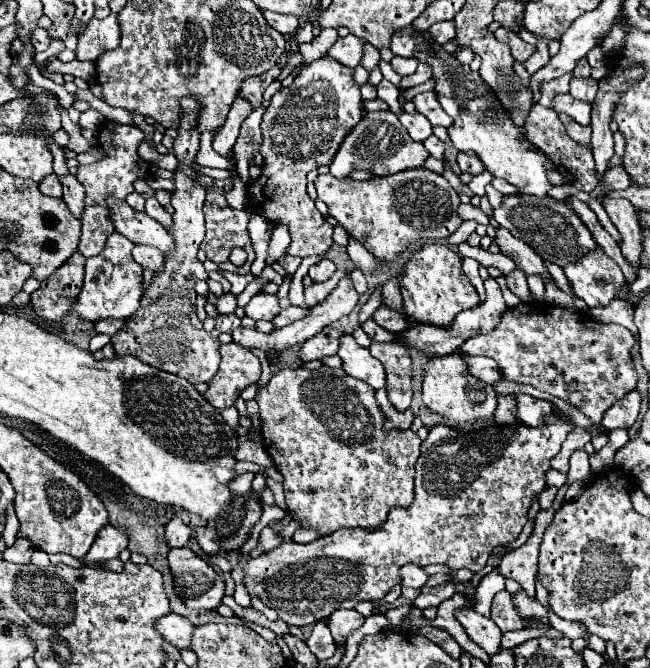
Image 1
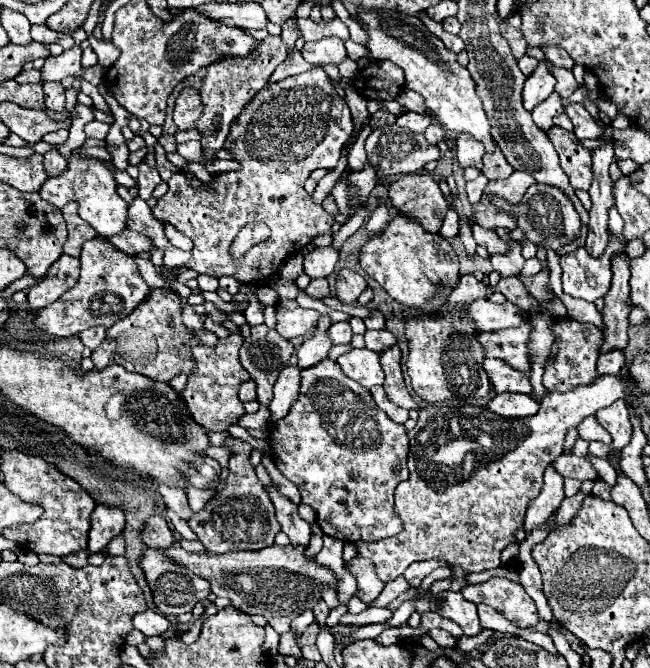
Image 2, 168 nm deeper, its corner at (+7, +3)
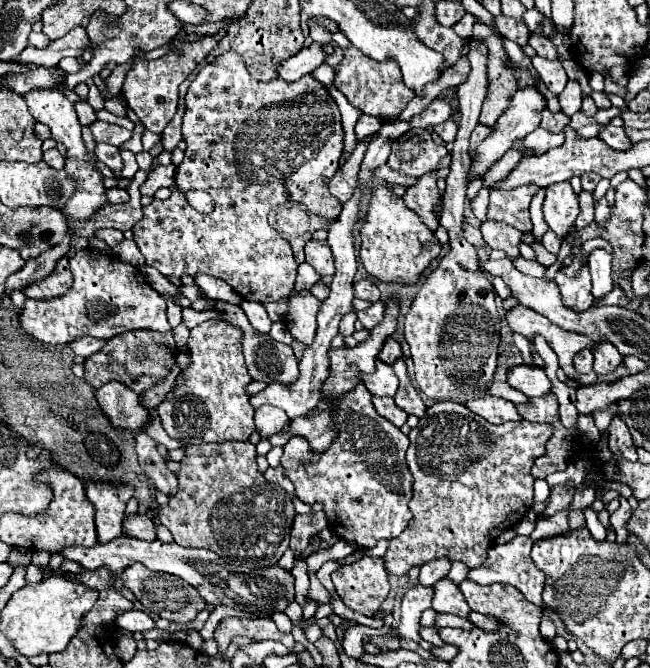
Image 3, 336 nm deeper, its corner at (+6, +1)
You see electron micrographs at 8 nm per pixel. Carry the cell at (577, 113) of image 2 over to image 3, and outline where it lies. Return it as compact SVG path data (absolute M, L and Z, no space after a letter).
M607 124L605 130L599 134L599 138L613 150L629 150L633 146L625 128L615 128L613 124Z

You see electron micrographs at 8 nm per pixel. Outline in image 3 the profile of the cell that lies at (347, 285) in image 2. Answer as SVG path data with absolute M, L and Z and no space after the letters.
M359 280L359 282L355 282L353 286L355 286L355 296L361 298L361 300L377 302L377 300L381 298L379 288L377 288L373 282L369 282L369 280Z

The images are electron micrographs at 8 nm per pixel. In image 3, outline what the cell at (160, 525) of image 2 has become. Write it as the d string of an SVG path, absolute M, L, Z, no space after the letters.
M135 512L131 516L123 518L123 534L131 536L131 538L139 538L139 540L155 540L155 524L153 520L149 520L147 516Z

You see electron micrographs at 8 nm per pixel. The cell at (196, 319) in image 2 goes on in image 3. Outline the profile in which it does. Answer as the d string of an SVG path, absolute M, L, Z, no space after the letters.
M207 320L191 330L189 336L191 364L179 374L177 386L157 406L165 432L189 444L247 440L255 430L253 406L249 404L247 384L253 378L247 372L241 354L241 332L227 322Z

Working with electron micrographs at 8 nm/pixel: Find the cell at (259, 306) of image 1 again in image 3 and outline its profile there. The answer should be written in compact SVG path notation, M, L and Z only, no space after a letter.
M243 300L243 302L241 302L241 308L243 308L245 316L249 318L251 326L253 326L257 332L261 332L261 334L269 334L269 330L271 330L271 318L267 316L263 304Z

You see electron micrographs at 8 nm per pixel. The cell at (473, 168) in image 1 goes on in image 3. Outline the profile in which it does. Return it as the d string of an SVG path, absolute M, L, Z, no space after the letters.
M477 124L477 126L475 126L475 130L471 132L471 144L469 144L471 154L473 154L473 150L475 150L475 146L479 146L479 144L489 136L489 132L491 132L489 126L483 126L483 124Z

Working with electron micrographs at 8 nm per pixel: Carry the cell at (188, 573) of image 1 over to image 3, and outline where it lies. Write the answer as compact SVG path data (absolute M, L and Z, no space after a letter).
M133 564L123 570L121 580L123 580L123 586L135 594L135 598L145 606L145 610L149 614L165 618L169 622L187 624L187 622L195 620L195 616L201 610L205 610L205 602L201 602L197 590L193 590L193 586L189 586L187 582L181 582L181 578L173 578L171 574L151 572L149 568L145 568L141 564Z

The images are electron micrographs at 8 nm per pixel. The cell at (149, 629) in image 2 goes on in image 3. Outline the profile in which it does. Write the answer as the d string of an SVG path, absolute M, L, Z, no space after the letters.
M125 610L125 612L117 614L115 622L117 622L117 626L121 626L123 630L129 630L129 632L145 632L145 630L155 628L153 618L149 618L141 610Z

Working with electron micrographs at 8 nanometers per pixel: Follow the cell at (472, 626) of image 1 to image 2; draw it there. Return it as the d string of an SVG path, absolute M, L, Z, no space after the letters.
M442 592L440 596L430 600L430 610L456 622L466 636L476 636L482 632L476 604L468 602L460 592Z

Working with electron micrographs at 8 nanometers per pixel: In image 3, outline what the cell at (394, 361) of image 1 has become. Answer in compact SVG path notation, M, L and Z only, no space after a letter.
M397 360L393 364L393 370L399 378L399 390L395 394L395 402L397 406L401 406L407 414L413 414L417 418L421 418L427 410L427 406L423 404L421 396L417 394L417 390L413 388L411 380L409 380L409 374L407 374L407 366L405 366L405 360Z

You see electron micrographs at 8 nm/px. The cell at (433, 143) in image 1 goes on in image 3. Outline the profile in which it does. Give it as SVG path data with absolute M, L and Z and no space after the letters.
M447 120L447 122L439 124L439 126L435 126L433 132L435 132L443 142L453 142L455 132L457 132L457 124L455 124L453 120Z

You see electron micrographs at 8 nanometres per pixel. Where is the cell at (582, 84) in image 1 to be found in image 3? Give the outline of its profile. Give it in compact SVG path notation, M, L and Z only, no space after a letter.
M533 56L531 64L537 70L539 78L545 82L545 86L553 94L561 94L561 90L567 84L567 74L565 74L565 70L561 66L561 60L545 60L541 56Z

